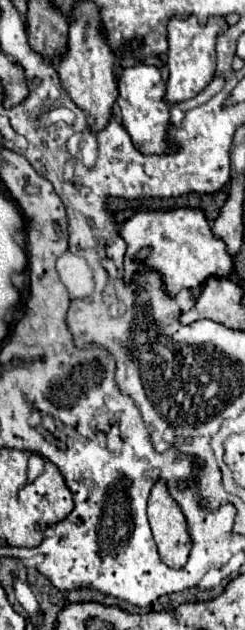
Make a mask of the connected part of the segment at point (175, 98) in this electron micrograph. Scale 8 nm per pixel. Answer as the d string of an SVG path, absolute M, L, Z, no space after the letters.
M222 16L210 17L205 27L201 27L195 17L189 17L185 21L172 17L167 29L169 29L169 53L167 53L169 55L169 59L167 59L169 81L167 81L165 101L169 105L175 105L175 103L195 97L215 77L215 65L217 65L215 41L221 33L225 33L225 29L229 29L229 25Z

